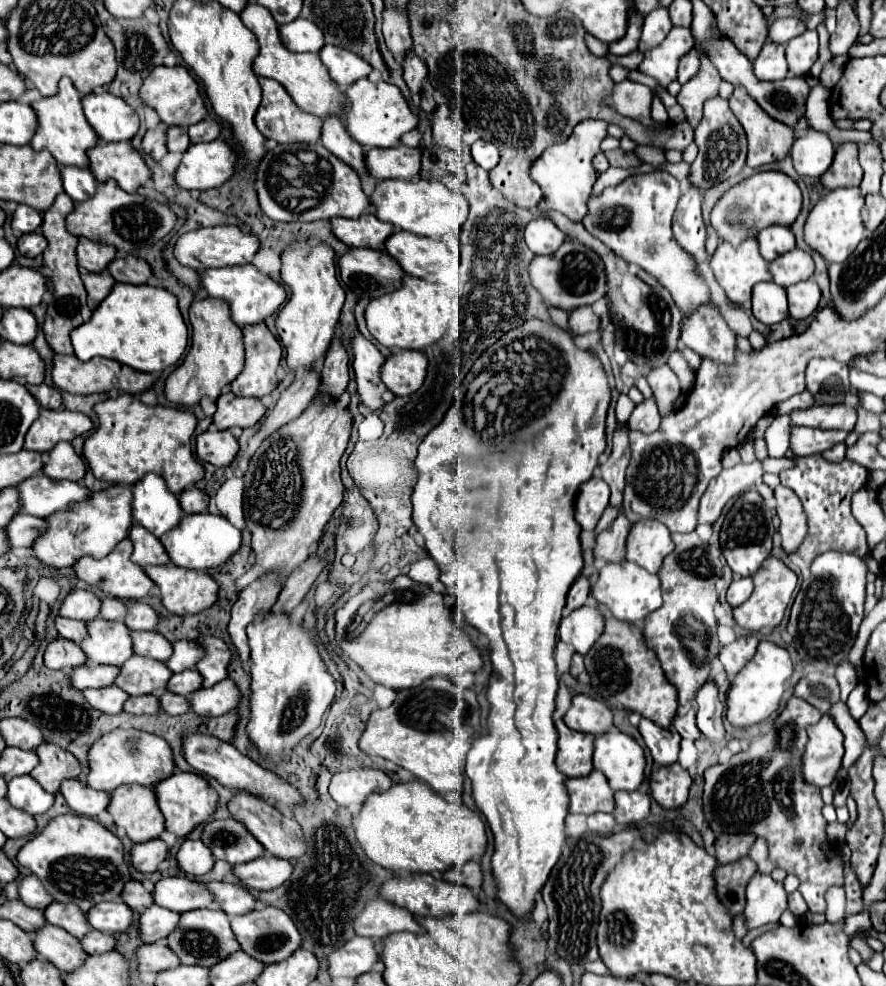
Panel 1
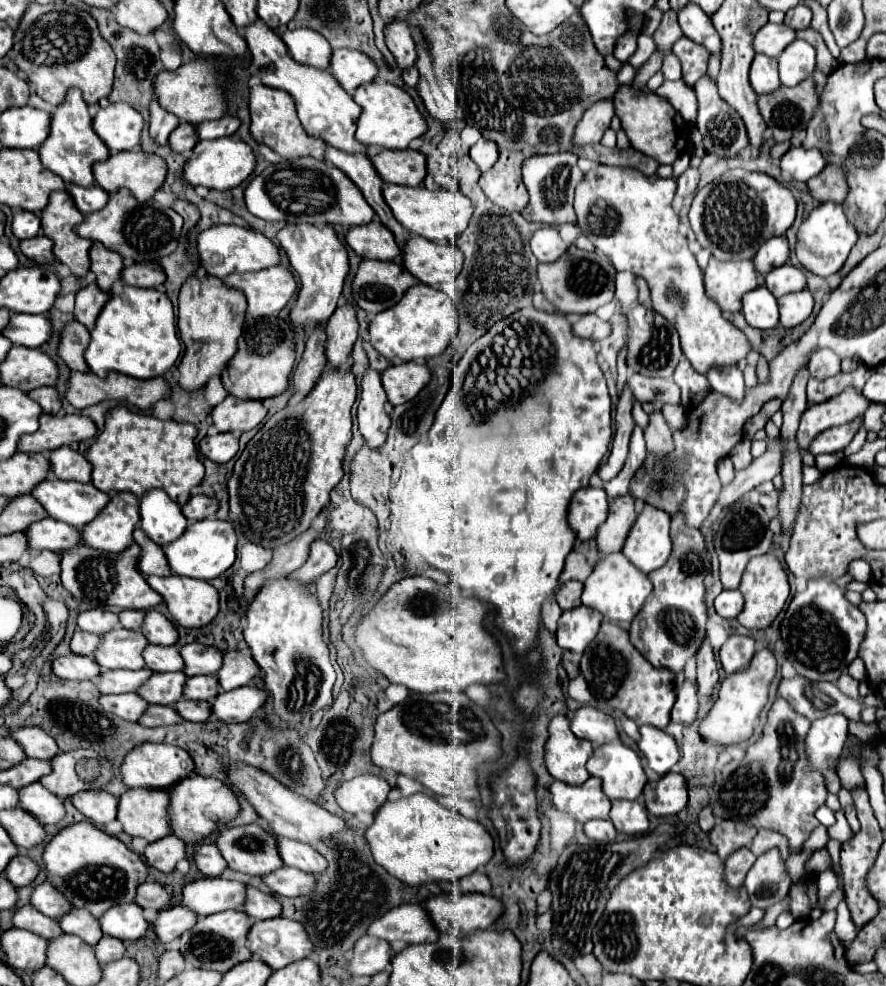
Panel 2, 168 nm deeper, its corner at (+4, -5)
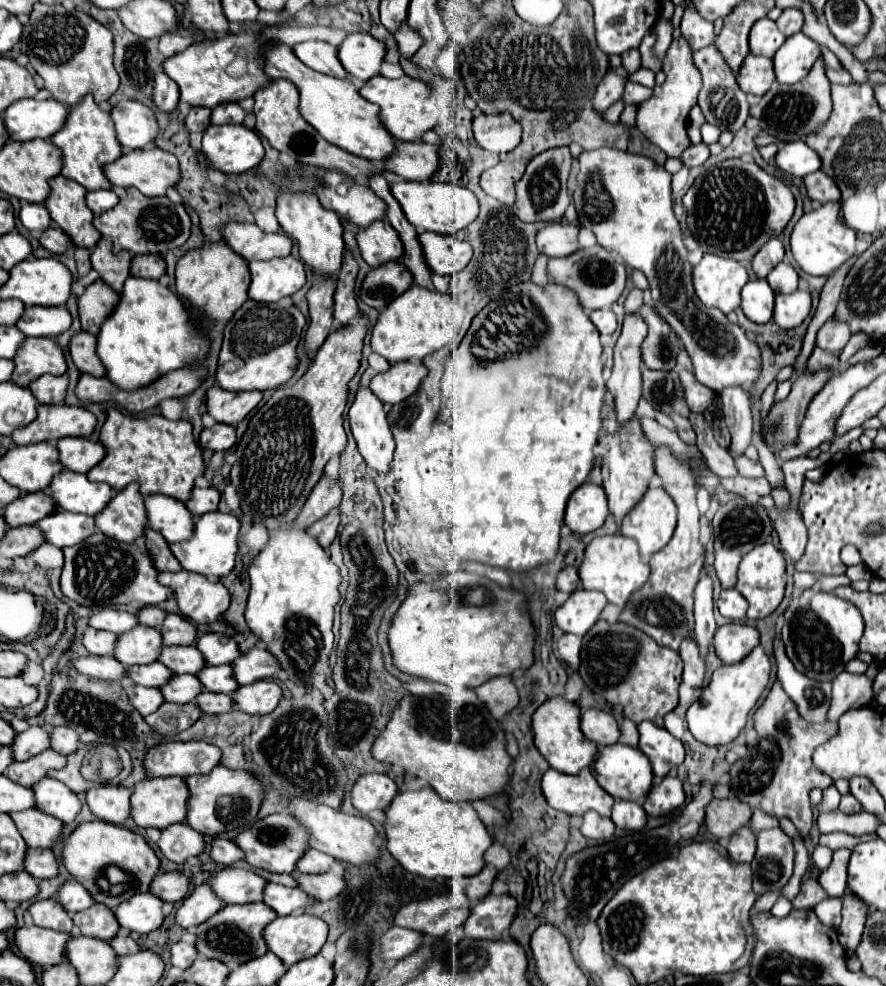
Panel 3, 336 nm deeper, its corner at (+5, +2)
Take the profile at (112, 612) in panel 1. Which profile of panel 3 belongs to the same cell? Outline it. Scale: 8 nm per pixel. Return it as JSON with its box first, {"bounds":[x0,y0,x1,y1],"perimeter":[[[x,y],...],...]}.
{"bounds":[136,607,164,627],"perimeter":[[[142,607],[142,609],[136,613],[136,617],[138,617],[138,621],[140,621],[142,625],[156,627],[156,625],[160,625],[160,621],[162,621],[162,617],[164,617],[164,611],[158,609],[158,607]]]}

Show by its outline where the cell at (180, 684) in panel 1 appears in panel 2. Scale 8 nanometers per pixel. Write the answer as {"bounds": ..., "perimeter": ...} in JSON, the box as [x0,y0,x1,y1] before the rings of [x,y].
{"bounds":[185,676,219,700],"perimeter":[[[191,676],[185,684],[185,698],[189,700],[213,700],[219,694],[215,676]]]}

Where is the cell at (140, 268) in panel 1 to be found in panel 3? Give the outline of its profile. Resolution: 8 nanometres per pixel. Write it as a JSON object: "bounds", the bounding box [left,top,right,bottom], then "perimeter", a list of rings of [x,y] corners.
{"bounds":[130,255,166,279],"perimeter":[[[136,255],[132,259],[130,275],[144,279],[160,279],[166,273],[166,263],[160,255]]]}

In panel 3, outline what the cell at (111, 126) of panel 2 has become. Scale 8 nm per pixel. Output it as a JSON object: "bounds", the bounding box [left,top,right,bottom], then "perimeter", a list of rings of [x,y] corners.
{"bounds":[110,101,158,151],"perimeter":[[[120,101],[110,111],[110,117],[114,121],[116,139],[120,141],[124,151],[142,149],[158,135],[158,125],[152,109],[148,109],[140,101]]]}

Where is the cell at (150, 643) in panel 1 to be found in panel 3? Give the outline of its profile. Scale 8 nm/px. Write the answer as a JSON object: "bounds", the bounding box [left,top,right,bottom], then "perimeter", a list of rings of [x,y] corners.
{"bounds":[158,645,204,675],"perimeter":[[[174,645],[174,647],[162,647],[158,661],[172,669],[172,673],[192,673],[196,675],[204,667],[204,659],[200,657],[200,651],[192,645]]]}

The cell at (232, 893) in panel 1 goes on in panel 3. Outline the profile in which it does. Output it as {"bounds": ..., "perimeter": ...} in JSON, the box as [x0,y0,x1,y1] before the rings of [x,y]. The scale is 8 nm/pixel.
{"bounds":[264,883,312,915],"perimeter":[[[268,883],[264,887],[264,903],[276,911],[276,915],[290,915],[294,911],[304,909],[304,905],[312,903],[312,897],[304,895],[298,887],[284,887],[276,883]]]}

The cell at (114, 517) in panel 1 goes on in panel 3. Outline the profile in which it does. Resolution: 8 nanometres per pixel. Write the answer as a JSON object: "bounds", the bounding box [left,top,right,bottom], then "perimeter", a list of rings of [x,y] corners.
{"bounds":[94,483,146,543],"perimeter":[[[132,483],[118,491],[106,509],[94,517],[94,521],[96,527],[110,539],[132,543],[136,537],[140,537],[146,527],[146,513],[144,497],[140,495],[138,485]]]}

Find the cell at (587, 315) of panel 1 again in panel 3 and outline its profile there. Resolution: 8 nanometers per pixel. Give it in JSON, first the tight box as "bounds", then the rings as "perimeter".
{"bounds":[590,309,616,335],"perimeter":[[[606,309],[606,311],[592,311],[590,319],[592,319],[592,323],[596,325],[596,329],[602,335],[612,335],[616,331],[616,315],[610,309]]]}

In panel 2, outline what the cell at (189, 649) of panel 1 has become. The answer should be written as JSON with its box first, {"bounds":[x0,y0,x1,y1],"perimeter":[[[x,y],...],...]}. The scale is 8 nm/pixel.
{"bounds":[181,642,223,676],"perimeter":[[[199,642],[185,644],[181,648],[181,656],[185,660],[185,674],[197,676],[197,674],[215,674],[217,668],[221,668],[223,654],[215,646],[205,646]]]}

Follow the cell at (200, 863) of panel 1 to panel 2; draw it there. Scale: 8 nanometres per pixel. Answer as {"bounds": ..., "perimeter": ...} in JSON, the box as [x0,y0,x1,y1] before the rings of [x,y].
{"bounds":[195,844,227,876],"perimeter":[[[201,844],[195,850],[195,862],[205,876],[219,876],[227,868],[225,858],[221,856],[221,852],[217,852],[215,844]]]}

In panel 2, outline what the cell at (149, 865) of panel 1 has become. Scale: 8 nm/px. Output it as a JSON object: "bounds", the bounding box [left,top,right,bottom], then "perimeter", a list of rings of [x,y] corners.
{"bounds":[145,834,187,872],"perimeter":[[[169,834],[145,848],[145,858],[149,866],[155,866],[161,872],[173,872],[175,864],[183,860],[187,854],[187,846],[175,834]]]}

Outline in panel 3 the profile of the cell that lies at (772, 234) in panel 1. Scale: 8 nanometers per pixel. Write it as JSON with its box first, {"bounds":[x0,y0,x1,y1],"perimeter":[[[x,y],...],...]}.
{"bounds":[752,237,784,279],"perimeter":[[[772,237],[754,257],[752,261],[752,269],[754,273],[764,279],[780,261],[784,259],[784,245],[780,241],[780,237]]]}

